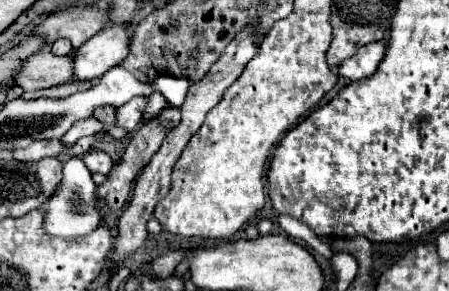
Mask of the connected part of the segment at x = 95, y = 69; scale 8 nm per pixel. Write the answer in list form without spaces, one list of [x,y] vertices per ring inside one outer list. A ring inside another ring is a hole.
[[[106,26],[86,40],[74,56],[74,80],[94,80],[118,66],[130,50],[128,26]]]

